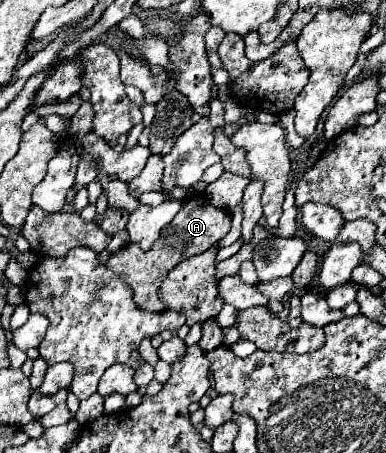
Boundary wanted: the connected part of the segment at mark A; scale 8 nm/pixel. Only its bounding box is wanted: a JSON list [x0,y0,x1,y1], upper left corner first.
[105,197,231,311]

